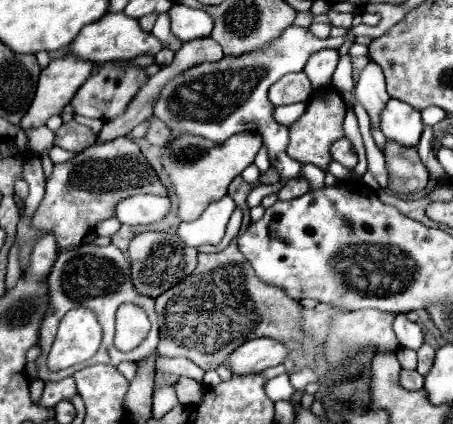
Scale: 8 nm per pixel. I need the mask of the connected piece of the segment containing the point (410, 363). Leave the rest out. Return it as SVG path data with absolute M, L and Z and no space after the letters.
M398 349L396 357L404 369L416 369L416 353L408 349Z

